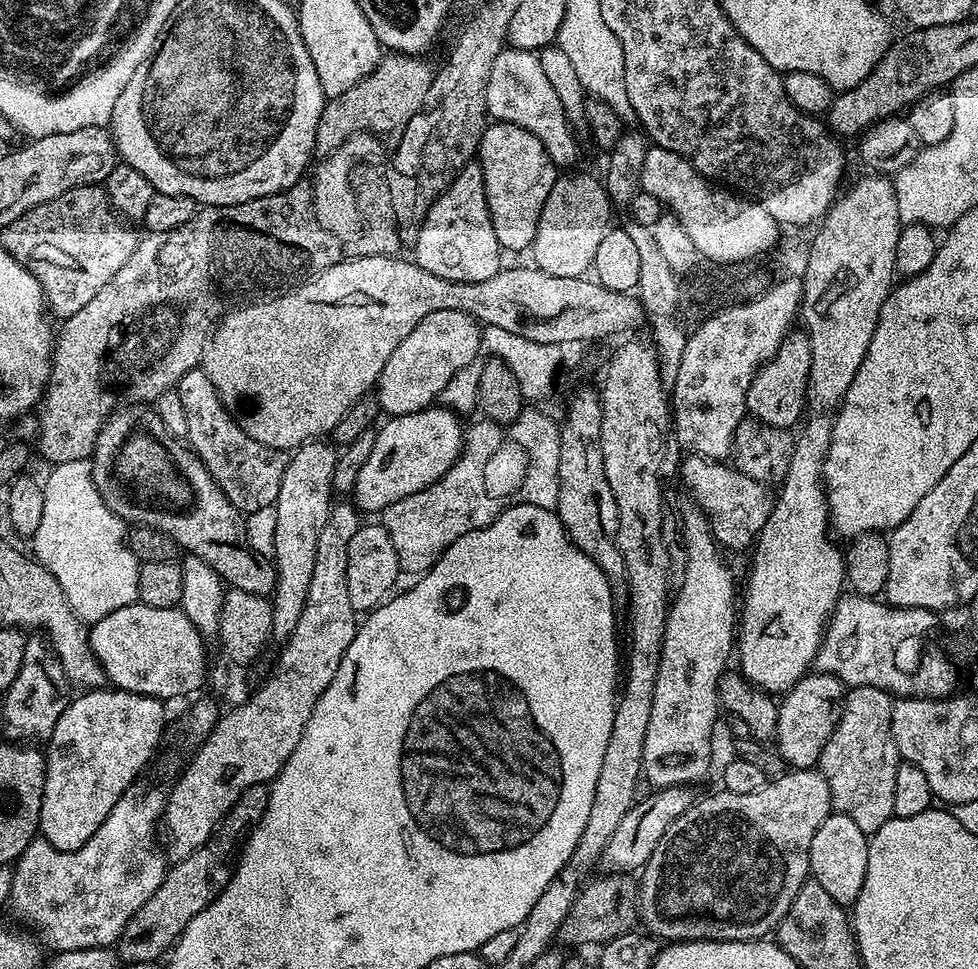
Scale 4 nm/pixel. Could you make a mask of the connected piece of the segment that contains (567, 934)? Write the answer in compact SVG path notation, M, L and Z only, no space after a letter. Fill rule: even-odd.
M613 871L603 874L595 880L589 879L576 895L574 906L570 906L570 914L566 914L566 922L556 934L559 943L569 944L569 949L576 950L579 944L596 944L603 946L622 934L633 931L638 924L638 880L627 871Z

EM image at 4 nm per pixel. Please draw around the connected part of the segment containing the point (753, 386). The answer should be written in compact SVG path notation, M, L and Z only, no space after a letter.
M793 330L784 339L782 346L778 346L774 358L770 358L758 368L755 378L750 382L748 412L751 417L768 428L795 429L806 412L809 378L810 342L808 334L803 330Z

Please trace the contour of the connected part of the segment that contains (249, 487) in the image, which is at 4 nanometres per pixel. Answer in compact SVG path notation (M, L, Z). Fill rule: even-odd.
M203 367L190 370L174 389L182 398L186 413L186 437L196 457L210 470L214 482L226 498L242 514L275 505L278 490L282 490L282 474L286 474L289 453L283 448L271 448L246 434L235 416L218 398L214 384L206 378Z

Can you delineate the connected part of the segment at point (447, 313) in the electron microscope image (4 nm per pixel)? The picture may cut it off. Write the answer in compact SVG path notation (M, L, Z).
M434 310L394 346L394 354L390 354L390 362L382 366L382 374L376 381L374 395L380 404L381 413L389 417L405 416L421 412L423 408L431 408L437 403L440 392L460 370L473 363L481 355L481 325L472 316L458 310Z

